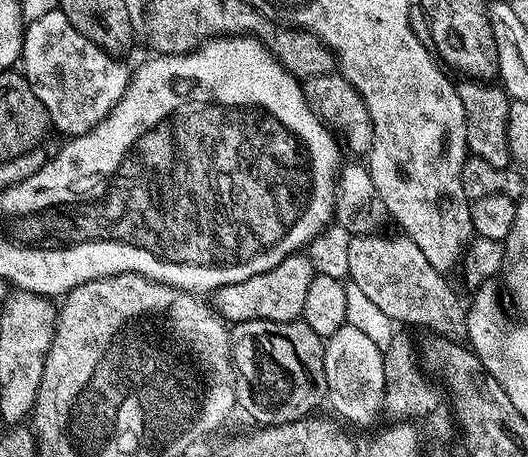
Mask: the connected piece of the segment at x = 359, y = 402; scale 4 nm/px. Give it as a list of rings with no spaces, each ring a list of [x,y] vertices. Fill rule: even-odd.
[[[344,324],[335,334],[325,338],[324,371],[328,405],[335,409],[343,422],[354,425],[370,425],[383,412],[386,403],[384,383],[384,351],[368,339],[368,335],[356,331],[356,327]]]

